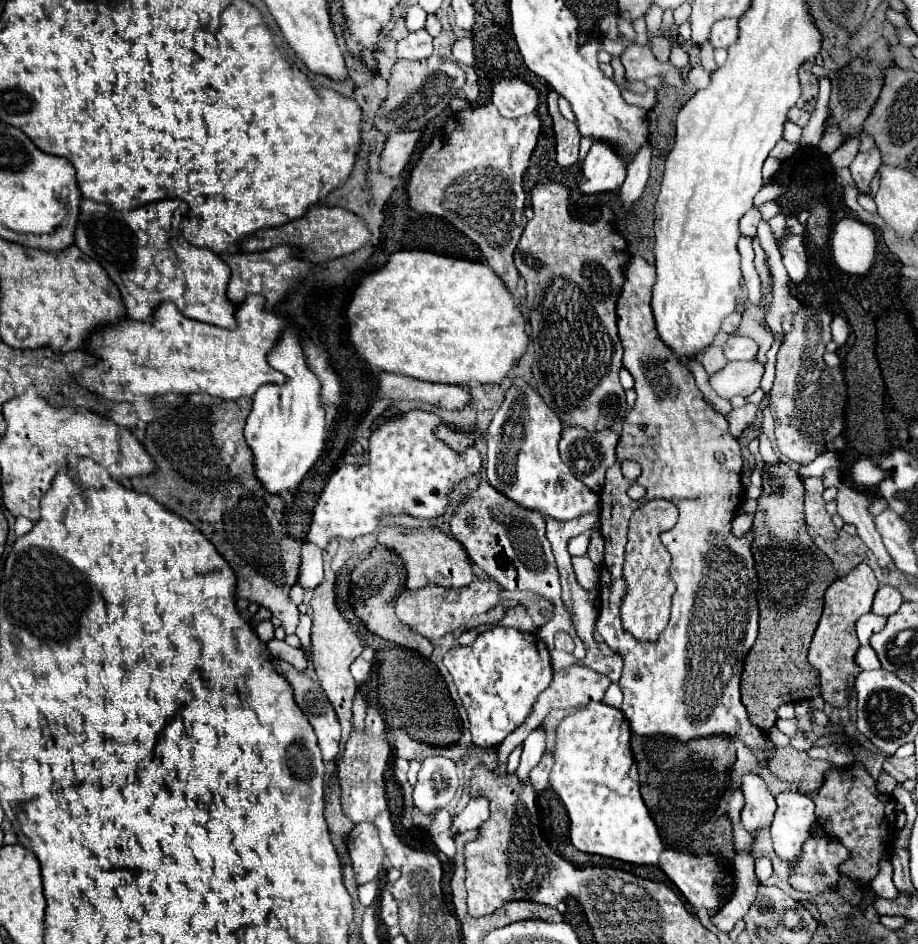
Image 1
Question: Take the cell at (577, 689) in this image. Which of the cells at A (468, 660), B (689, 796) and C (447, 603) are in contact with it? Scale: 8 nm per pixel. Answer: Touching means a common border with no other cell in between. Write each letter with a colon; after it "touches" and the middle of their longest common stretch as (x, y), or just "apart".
A: touches (530, 712)
B: apart
C: apart

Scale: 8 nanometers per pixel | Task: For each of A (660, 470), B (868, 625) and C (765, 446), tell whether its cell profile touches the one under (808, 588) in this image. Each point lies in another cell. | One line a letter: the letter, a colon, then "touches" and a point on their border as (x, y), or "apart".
A: touches (755, 639)
B: apart
C: touches (771, 465)

